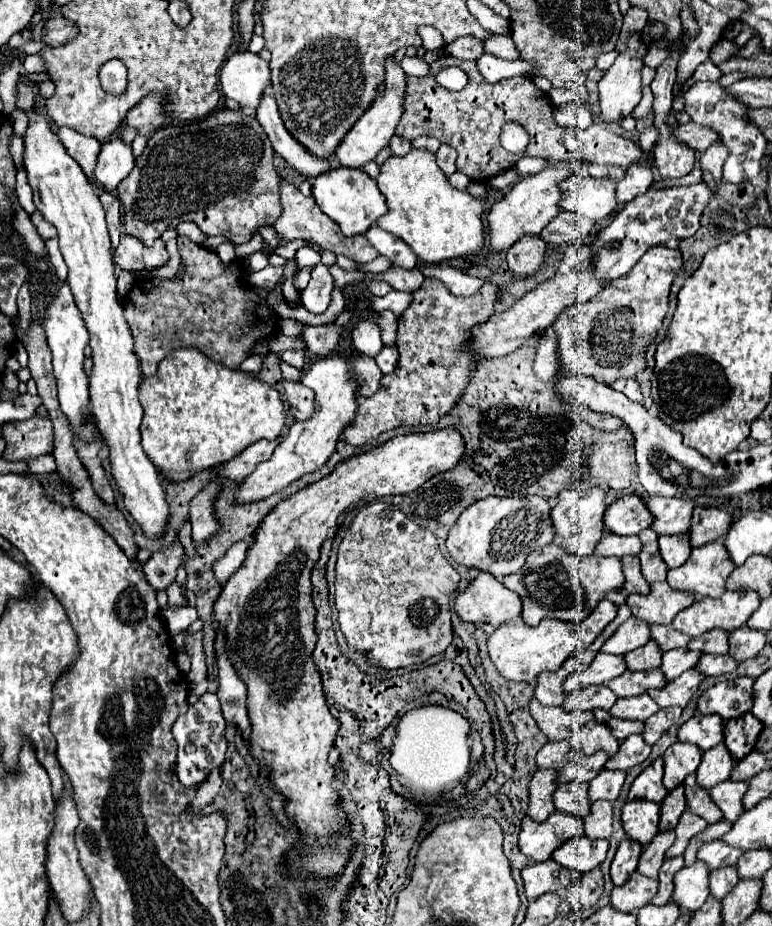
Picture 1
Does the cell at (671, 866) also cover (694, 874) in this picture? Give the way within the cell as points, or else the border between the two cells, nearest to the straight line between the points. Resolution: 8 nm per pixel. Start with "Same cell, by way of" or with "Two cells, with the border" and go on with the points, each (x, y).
Two cells, with the border (671, 900), (674, 891), (674, 878), (676, 877), (676, 874), (684, 866)

